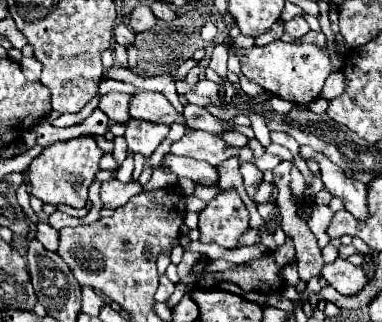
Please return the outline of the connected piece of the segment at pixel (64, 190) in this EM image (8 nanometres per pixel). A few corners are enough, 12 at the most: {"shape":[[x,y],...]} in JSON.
{"shape":[[92,137],[48,145],[28,167],[44,203],[84,207],[100,171]]}

